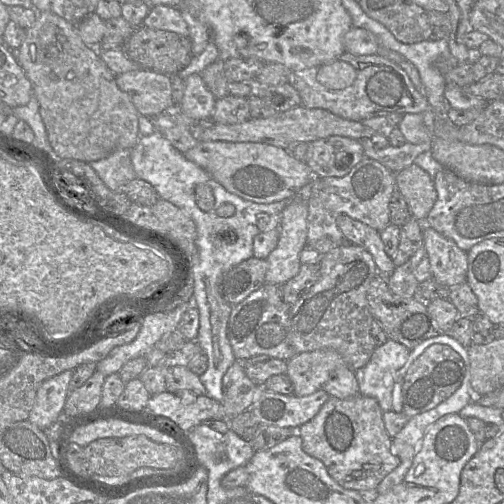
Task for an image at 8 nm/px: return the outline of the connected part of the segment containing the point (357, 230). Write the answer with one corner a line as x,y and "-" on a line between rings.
347,215
338,216
336,223
346,243
362,247
372,255
378,273
387,278
393,272
395,267
385,251
380,232

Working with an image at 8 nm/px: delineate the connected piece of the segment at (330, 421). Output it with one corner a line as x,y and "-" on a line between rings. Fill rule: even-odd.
361,394
347,399
330,396
319,412
310,421
300,426
300,437
304,452
322,461
329,475
338,484
345,489
357,490
364,494
374,494
384,477
400,463
398,456
392,453
392,438
386,431
383,412
377,400

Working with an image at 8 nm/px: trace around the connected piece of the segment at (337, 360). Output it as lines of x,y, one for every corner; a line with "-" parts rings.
320,349
311,352
296,354
287,361
286,374
294,387
294,395
298,397
308,396
321,389
329,380
332,373
340,366
346,366
339,353
332,349

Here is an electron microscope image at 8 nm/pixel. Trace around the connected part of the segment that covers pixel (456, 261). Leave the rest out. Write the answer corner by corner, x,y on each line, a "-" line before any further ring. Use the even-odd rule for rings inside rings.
423,224
423,246
429,259
432,279
449,289
466,282
468,270
467,252
461,250
455,242

